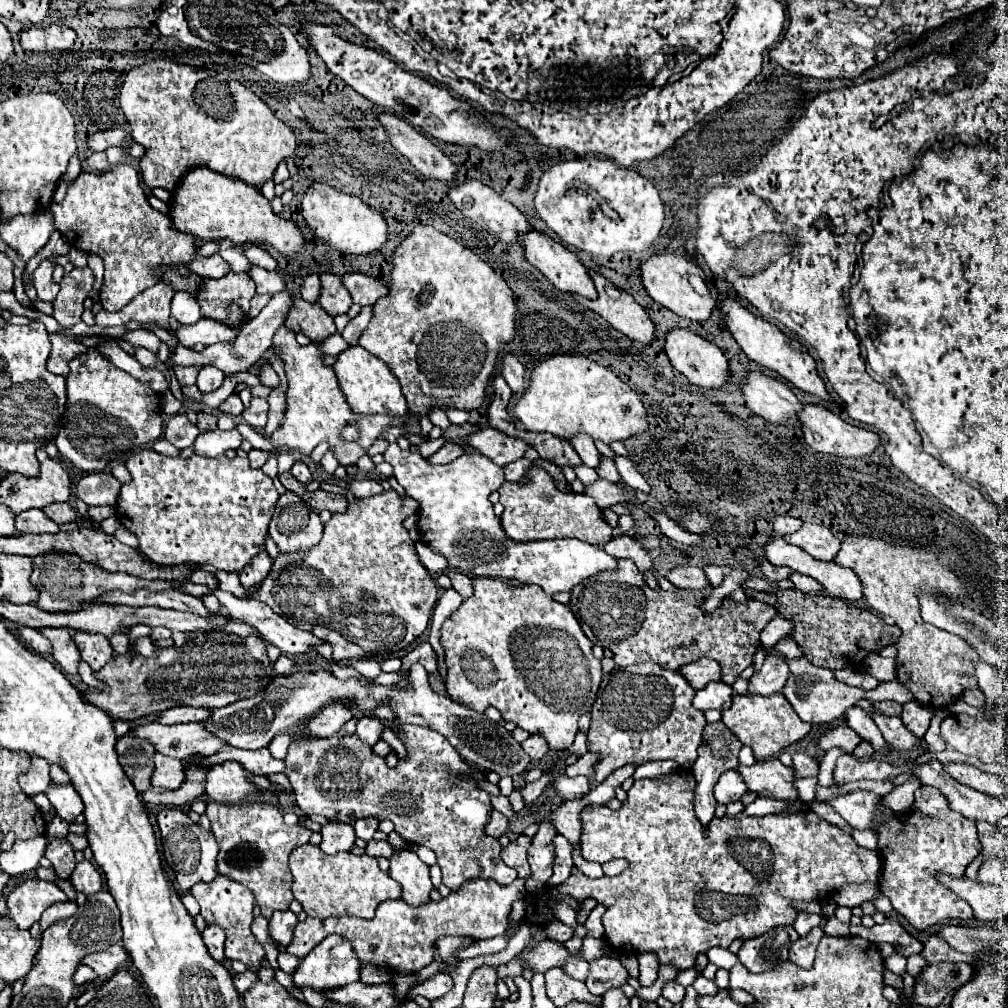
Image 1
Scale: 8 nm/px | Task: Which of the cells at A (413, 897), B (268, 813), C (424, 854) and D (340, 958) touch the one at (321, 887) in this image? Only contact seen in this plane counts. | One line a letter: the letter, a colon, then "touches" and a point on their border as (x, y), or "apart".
A: touches (396, 882)
B: touches (289, 868)
C: apart
D: apart

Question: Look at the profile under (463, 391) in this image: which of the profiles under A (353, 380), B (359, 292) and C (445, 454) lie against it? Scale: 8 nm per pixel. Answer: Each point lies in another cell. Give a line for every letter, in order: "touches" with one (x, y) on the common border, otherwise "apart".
A: touches (391, 373)
B: touches (383, 296)
C: apart

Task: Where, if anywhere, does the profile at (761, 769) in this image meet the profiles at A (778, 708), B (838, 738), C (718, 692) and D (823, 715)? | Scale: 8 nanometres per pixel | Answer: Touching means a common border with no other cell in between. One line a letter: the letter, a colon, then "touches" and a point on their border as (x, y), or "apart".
A: touches (767, 758)
B: apart
C: apart
D: apart

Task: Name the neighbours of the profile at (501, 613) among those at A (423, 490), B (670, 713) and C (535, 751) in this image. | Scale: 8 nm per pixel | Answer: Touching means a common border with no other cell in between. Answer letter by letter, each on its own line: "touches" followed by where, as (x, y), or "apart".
A: touches (539, 587)
B: touches (596, 693)
C: touches (542, 737)

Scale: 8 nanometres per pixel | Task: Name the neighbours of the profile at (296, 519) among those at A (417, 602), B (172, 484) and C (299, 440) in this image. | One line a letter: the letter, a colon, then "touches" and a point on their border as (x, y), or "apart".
A: touches (306, 549)
B: touches (272, 515)
C: apart

